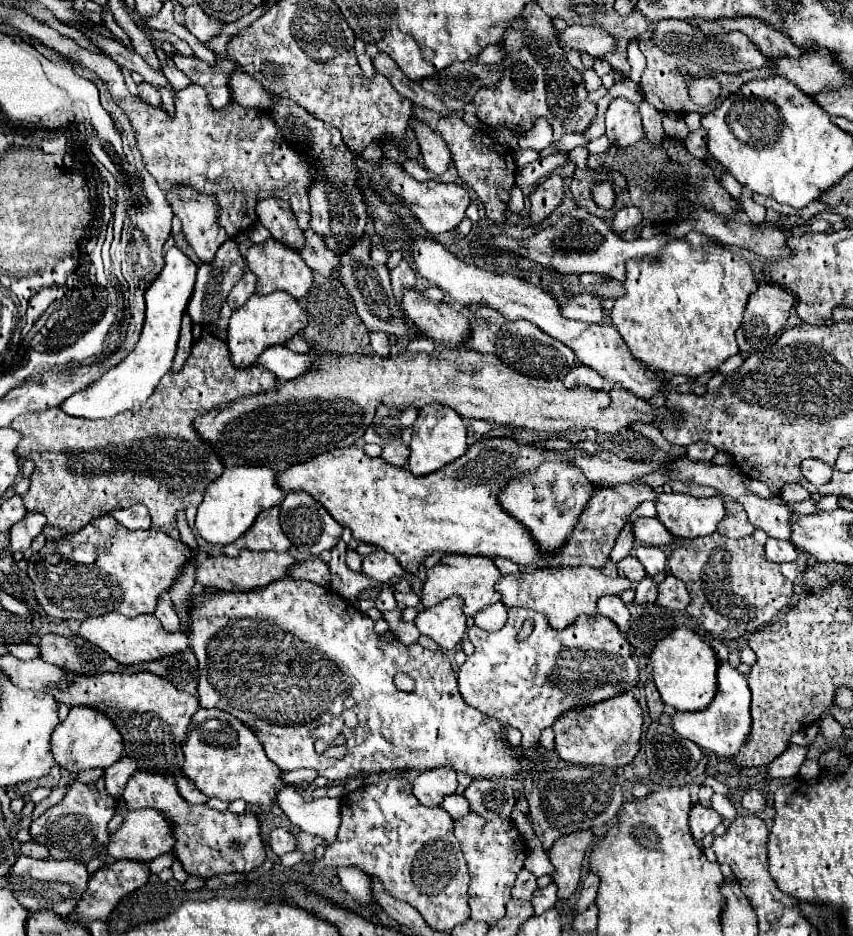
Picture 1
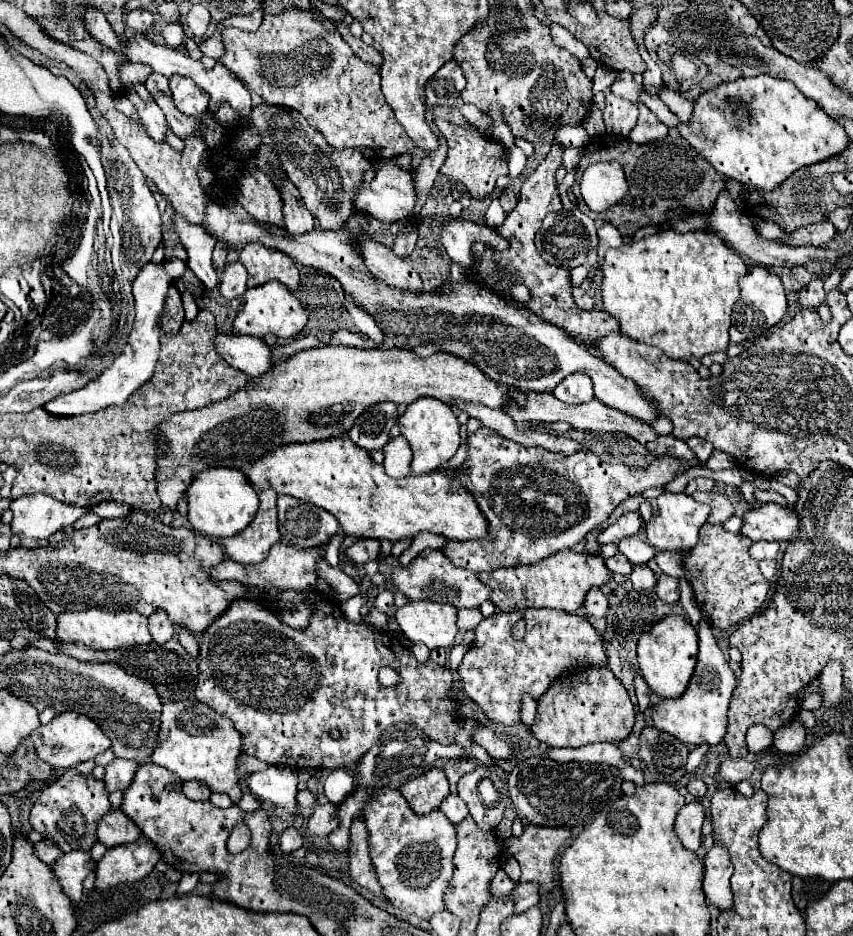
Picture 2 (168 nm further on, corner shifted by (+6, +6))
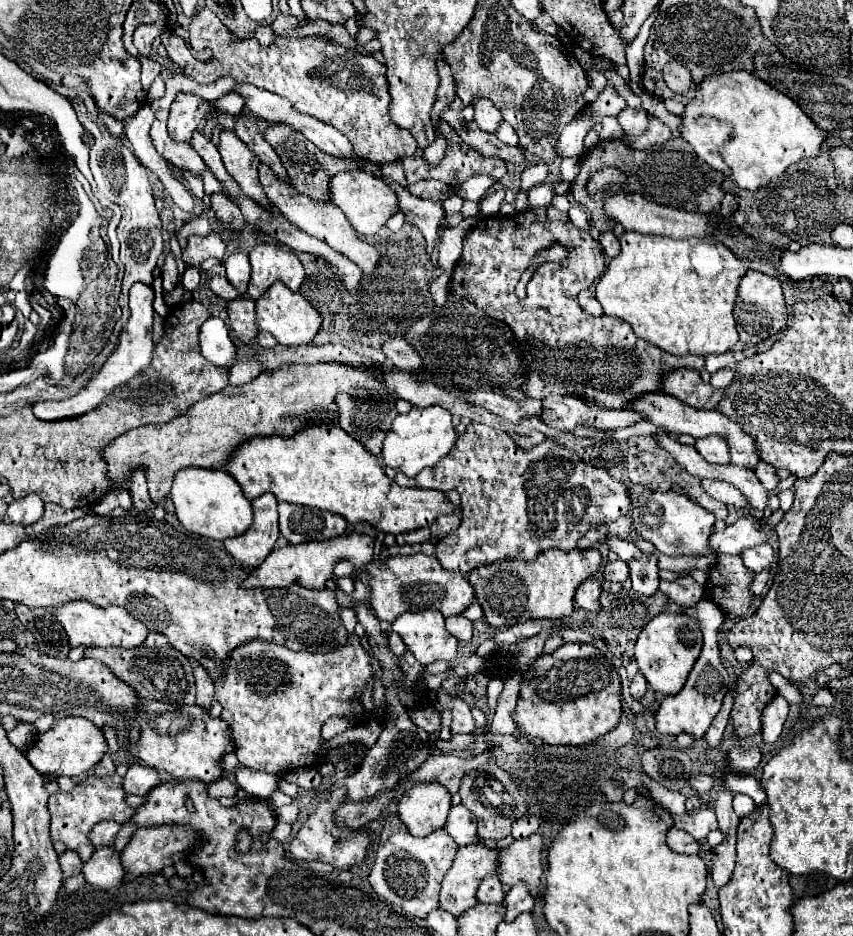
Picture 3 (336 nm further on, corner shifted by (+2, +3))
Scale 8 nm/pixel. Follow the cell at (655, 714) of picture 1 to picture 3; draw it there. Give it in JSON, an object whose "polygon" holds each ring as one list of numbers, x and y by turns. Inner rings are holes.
{"polygon":[[638,672,638,674,632,678,632,682,630,682,630,694,632,694,636,700,640,700,640,698,646,694,646,688,648,688,646,678]]}

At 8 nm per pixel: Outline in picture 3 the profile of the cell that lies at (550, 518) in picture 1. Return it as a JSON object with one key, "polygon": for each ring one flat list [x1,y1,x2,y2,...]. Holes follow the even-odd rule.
{"polygon":[[470,422,464,434,458,434,454,448,436,466,422,470,414,478,398,472,396,484,404,488,430,488,440,492,458,490,462,500,462,522,454,532,436,542,436,558,446,570,454,570,464,576,470,572,470,568,504,558,530,562,548,548,576,548,576,542,588,532,590,526,608,524,630,510,626,486,614,480,606,470,582,462,574,452,556,444,554,440,544,440,542,444,524,450,502,428,492,428,478,422]]}

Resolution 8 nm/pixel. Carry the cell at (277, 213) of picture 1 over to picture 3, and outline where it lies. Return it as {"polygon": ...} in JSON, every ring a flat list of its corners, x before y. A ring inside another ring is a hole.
{"polygon":[[226,128,220,132,218,152,222,156,226,172,238,182,242,192,252,200,256,200,258,204,270,204,258,182,260,160,258,156,254,156,250,148,246,148,246,144,234,134,234,130]]}

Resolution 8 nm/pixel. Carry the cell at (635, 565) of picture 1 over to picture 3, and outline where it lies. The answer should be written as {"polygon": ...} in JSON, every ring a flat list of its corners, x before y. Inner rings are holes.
{"polygon":[[614,560,614,562,608,562,604,566,604,580,610,580,610,582,624,582,628,578,628,564,622,562,622,560]]}

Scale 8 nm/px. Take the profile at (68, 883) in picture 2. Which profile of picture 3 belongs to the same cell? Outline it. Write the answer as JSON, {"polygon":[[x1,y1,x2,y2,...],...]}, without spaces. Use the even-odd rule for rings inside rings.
{"polygon":[[104,846,94,850,92,858,84,862,82,874,86,882,96,888,116,888,124,880,126,870,120,862,120,852,112,846]]}

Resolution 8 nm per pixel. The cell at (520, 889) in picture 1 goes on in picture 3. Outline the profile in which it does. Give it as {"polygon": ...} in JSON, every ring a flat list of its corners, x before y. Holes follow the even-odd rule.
{"polygon":[[486,876,476,892,476,900,484,904,502,904,504,902,504,892,502,884,498,884,496,876]]}

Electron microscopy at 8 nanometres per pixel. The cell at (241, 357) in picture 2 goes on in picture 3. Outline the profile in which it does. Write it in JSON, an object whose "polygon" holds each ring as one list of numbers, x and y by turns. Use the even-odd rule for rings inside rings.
{"polygon":[[210,316,198,332,202,356,216,366,232,366,236,344,230,340,230,330,226,322,218,316]]}

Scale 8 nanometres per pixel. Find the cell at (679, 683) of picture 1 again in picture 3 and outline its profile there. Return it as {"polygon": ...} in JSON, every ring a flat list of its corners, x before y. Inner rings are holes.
{"polygon":[[660,612,638,634,634,656,640,672,648,680,648,686,656,694,666,696,682,690,682,684,686,682,686,676,690,674,694,660,698,660,700,650,702,650,702,634,700,634,698,620,690,616]]}

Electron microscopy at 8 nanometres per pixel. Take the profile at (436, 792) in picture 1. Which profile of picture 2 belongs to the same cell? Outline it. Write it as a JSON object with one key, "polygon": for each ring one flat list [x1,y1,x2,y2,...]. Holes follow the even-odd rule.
{"polygon":[[432,767,424,775,410,779,400,787,400,791,418,815,426,815,432,809,438,809,442,799,450,793,446,773,440,767]]}

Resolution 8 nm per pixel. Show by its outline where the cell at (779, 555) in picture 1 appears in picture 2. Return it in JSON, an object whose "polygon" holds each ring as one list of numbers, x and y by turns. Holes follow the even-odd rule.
{"polygon":[[756,541,756,543,752,543,752,547,750,547,750,555,752,555,752,559,756,559,756,561,762,561,762,559,776,559,778,549,780,549,778,543]]}

